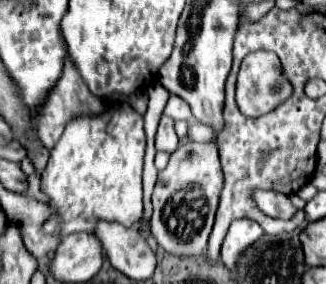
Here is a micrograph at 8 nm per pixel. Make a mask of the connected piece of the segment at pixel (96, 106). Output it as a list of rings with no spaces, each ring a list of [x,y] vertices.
[[[63,41],[63,49],[65,49],[63,73],[61,73],[61,77],[57,79],[55,87],[51,89],[47,101],[45,101],[45,103],[39,107],[39,111],[35,113],[37,129],[39,129],[37,133],[39,133],[39,139],[43,141],[43,145],[45,145],[47,149],[51,149],[51,147],[55,145],[55,141],[61,137],[61,133],[63,133],[63,129],[65,129],[65,125],[67,125],[69,119],[77,117],[79,113],[101,113],[101,111],[105,109],[105,101],[103,101],[101,97],[93,95],[93,93],[87,89],[87,85],[83,83],[83,79],[81,79],[77,67],[73,65],[71,57],[67,55],[67,45],[65,45],[65,41]]]

